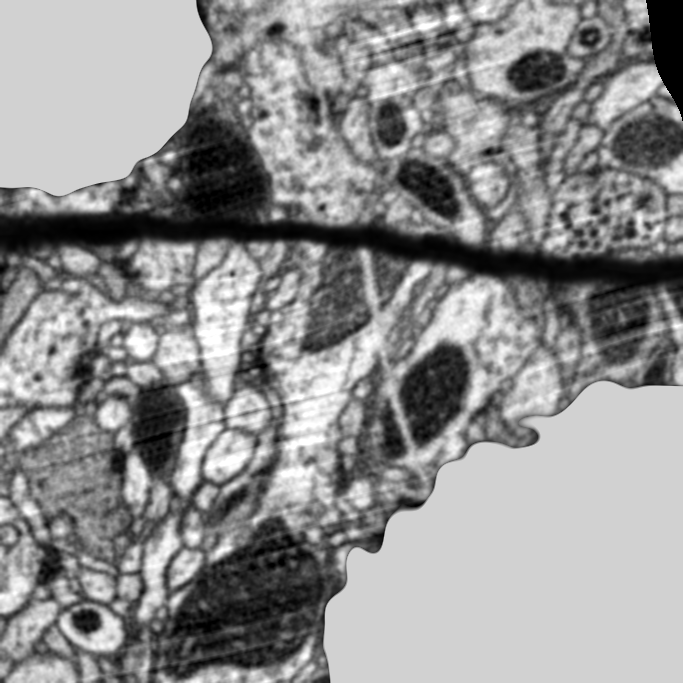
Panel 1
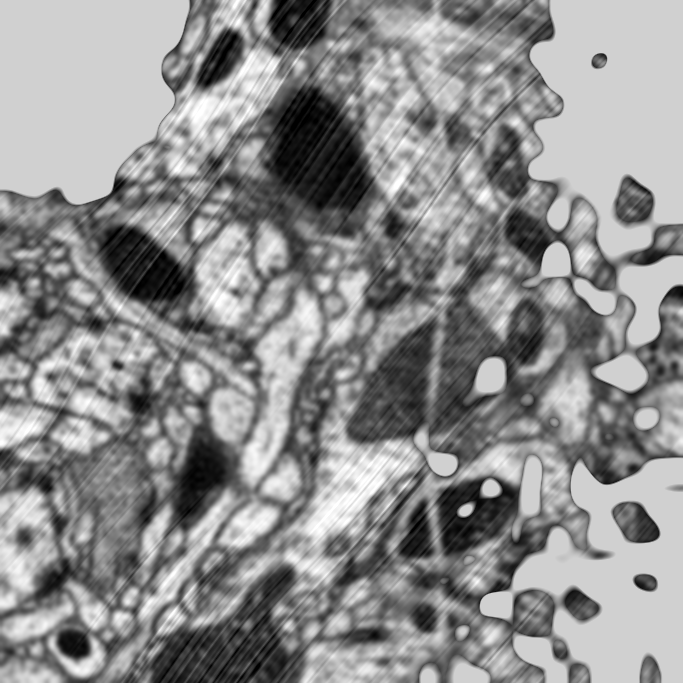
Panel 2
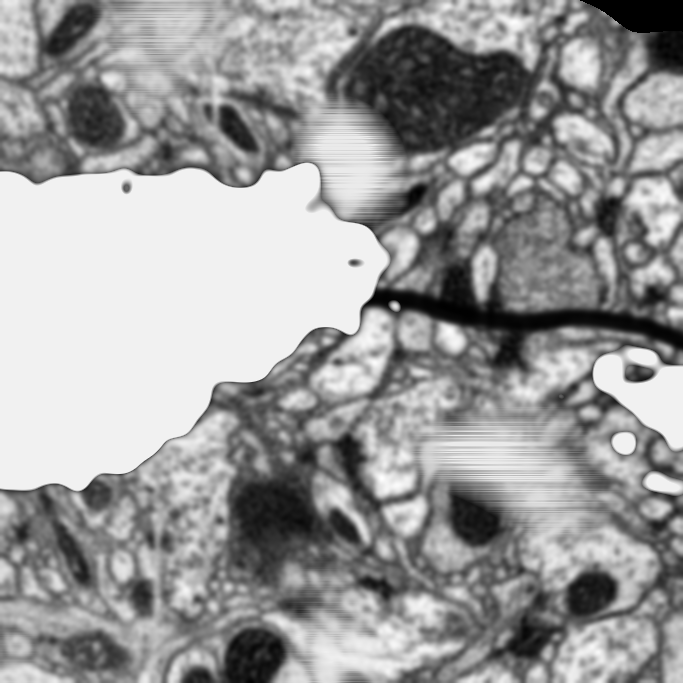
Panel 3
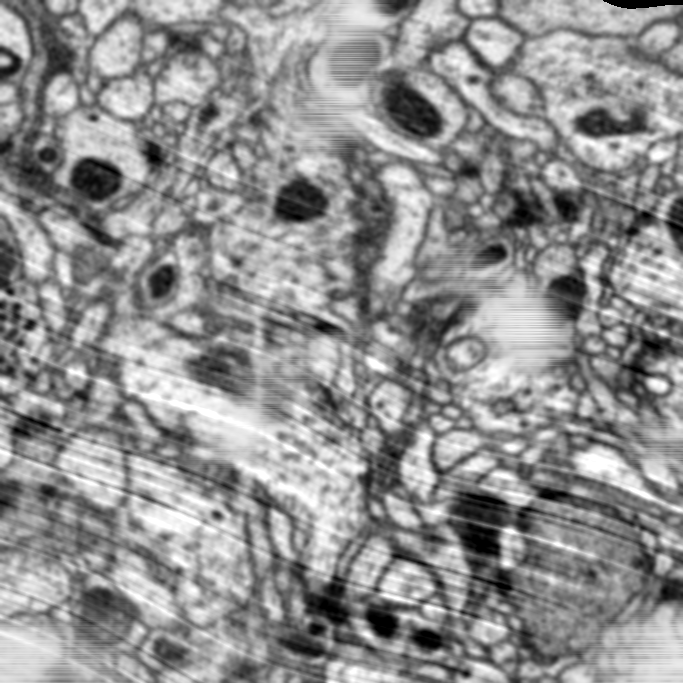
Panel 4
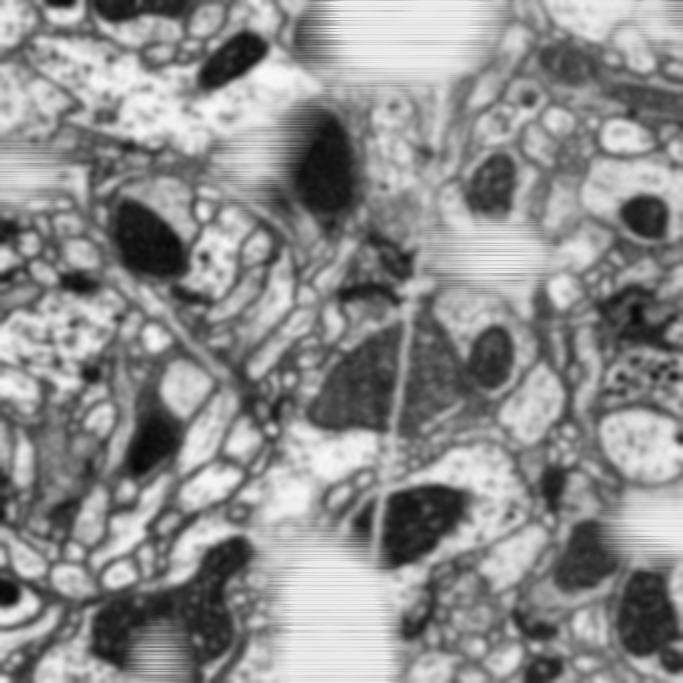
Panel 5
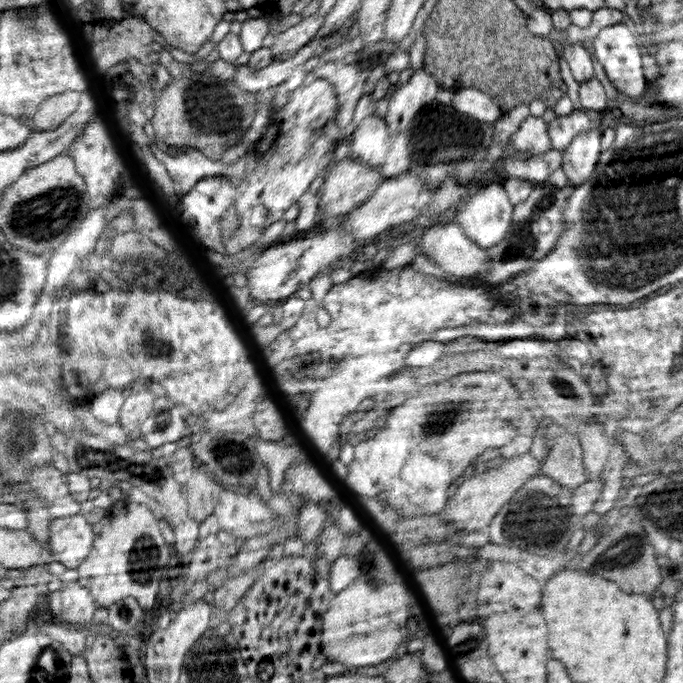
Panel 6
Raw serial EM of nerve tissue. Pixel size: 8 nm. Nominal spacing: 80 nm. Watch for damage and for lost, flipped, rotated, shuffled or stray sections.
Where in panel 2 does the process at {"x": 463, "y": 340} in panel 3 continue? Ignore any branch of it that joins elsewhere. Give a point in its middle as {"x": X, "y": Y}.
{"x": 197, "y": 378}

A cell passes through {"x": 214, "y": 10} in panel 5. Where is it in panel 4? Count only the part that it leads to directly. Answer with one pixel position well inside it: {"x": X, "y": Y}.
{"x": 515, "y": 94}

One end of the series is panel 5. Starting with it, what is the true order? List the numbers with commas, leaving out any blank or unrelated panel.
5, 2, 1, 3, 6, 4

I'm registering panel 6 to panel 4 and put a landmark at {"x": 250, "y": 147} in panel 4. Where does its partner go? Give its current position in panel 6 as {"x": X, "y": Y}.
{"x": 106, "y": 396}

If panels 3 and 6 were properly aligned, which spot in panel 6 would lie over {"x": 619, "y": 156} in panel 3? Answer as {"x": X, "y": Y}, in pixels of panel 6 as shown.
{"x": 610, "y": 22}

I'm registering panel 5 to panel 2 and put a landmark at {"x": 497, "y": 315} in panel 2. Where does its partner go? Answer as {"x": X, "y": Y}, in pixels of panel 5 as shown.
{"x": 465, "y": 330}

